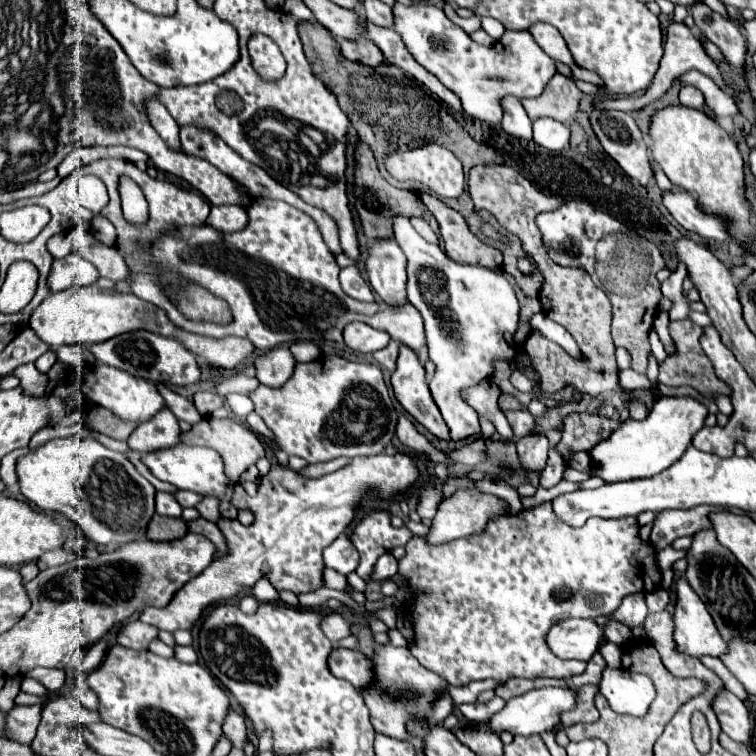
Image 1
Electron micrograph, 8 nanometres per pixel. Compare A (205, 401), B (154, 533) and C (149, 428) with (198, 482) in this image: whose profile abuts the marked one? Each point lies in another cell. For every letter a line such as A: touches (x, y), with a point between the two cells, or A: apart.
A: apart
B: apart
C: touches (161, 449)

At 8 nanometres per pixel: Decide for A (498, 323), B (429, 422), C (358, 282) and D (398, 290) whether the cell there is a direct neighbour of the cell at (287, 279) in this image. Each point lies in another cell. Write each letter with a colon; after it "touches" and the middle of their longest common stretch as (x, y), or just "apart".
A: touches (421, 317)
B: touches (407, 346)
C: touches (350, 295)
D: touches (390, 304)

